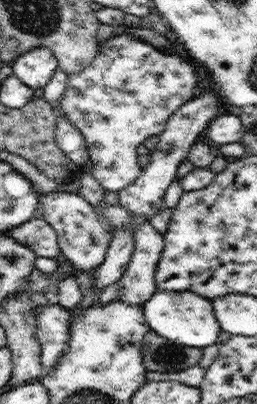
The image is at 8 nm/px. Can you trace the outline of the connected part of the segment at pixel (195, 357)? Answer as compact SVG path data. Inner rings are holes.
M150 330L143 340L143 362L147 371L184 371L200 362L203 351L174 344Z

